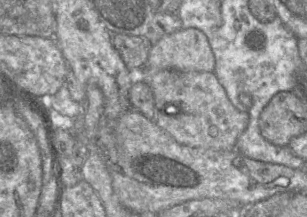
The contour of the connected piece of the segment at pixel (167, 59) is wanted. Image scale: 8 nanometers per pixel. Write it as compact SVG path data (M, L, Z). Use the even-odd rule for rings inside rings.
M195 28L180 29L152 44L146 71L174 69L213 72L215 58L206 35Z

